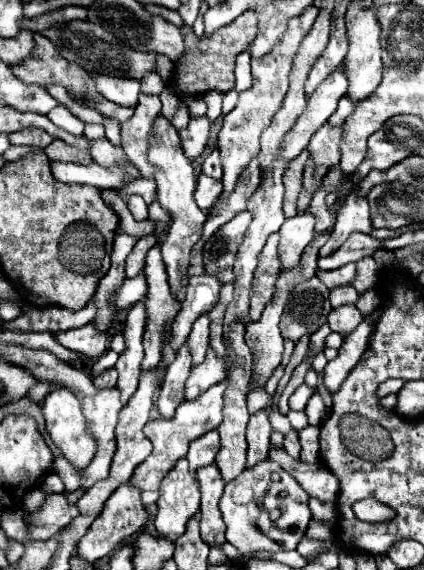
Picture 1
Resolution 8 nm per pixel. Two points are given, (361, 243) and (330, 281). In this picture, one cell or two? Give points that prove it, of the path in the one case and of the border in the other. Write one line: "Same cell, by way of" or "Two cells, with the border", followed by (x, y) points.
Two cells, with the border (317, 271), (337, 270), (338, 268), (345, 266), (346, 264), (356, 263)

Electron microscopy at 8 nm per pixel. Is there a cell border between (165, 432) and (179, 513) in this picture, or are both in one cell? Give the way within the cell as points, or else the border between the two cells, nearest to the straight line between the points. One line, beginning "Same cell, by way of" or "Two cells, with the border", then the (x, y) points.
Two cells, with the border (154, 506), (159, 498), (162, 480), (174, 468), (178, 460), (186, 457)

